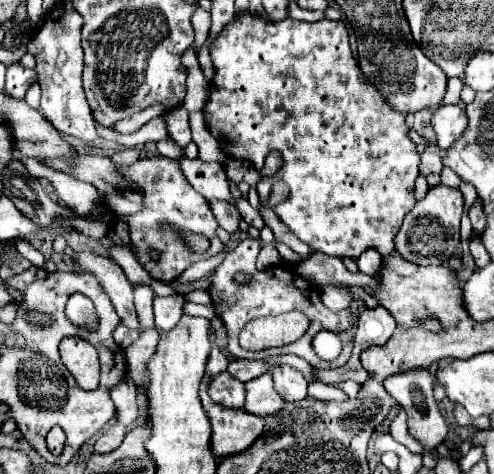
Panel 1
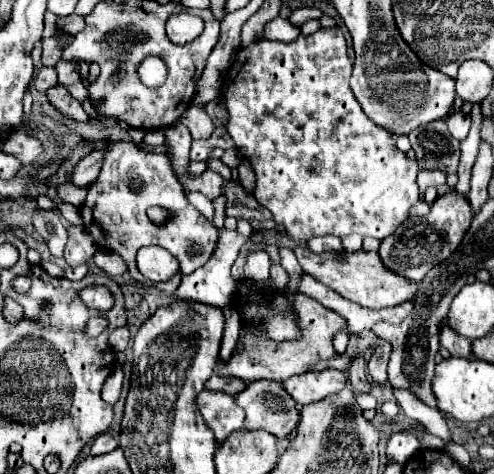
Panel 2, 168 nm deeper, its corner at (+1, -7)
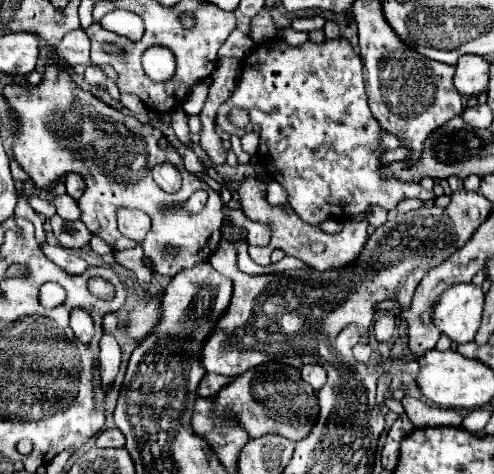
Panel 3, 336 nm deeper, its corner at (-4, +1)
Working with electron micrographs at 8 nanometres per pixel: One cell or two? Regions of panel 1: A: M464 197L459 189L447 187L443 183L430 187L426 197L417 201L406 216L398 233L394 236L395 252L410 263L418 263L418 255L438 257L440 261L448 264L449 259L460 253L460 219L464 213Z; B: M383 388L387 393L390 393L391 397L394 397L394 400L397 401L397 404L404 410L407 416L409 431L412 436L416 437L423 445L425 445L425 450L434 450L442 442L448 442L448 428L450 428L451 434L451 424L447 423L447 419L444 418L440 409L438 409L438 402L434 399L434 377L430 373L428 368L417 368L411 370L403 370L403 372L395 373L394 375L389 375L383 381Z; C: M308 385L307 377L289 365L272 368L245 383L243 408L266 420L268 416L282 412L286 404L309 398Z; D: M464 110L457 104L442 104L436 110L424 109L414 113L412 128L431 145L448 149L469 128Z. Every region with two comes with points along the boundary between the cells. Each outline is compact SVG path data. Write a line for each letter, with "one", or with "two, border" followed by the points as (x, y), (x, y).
A: one
B: one
C: two, border (271, 371), (273, 387), (287, 403)
D: two, border (433, 110), (430, 124), (435, 133), (437, 143)

